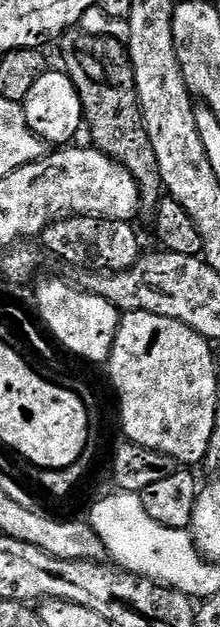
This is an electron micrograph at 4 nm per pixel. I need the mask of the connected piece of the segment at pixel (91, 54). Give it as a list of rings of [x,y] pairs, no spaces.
[[[69,30],[59,40],[61,46],[61,60],[63,71],[71,78],[75,90],[81,99],[83,124],[89,128],[89,136],[92,147],[99,149],[107,158],[119,162],[135,178],[139,186],[141,203],[145,206],[156,206],[163,198],[163,185],[159,174],[159,162],[155,154],[155,146],[151,146],[151,138],[145,129],[145,123],[141,117],[141,103],[137,97],[135,86],[135,74],[133,63],[129,60],[129,49],[121,44],[113,36],[92,36],[89,32],[81,30]]]

